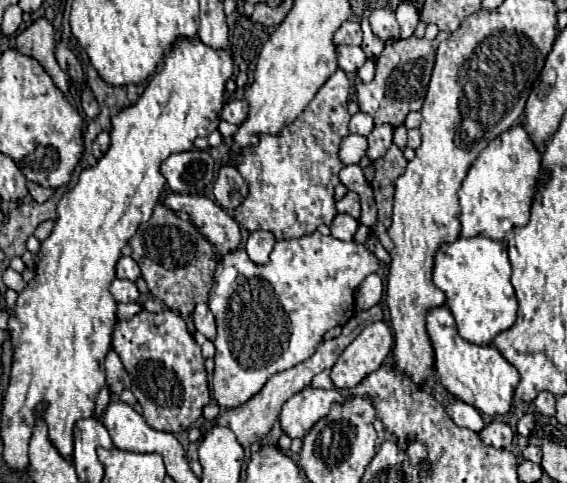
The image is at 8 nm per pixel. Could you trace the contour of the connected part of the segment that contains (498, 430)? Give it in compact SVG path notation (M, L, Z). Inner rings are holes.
M493 420L489 422L481 432L479 438L485 446L493 446L493 448L509 448L513 444L513 430L501 422L501 420Z

